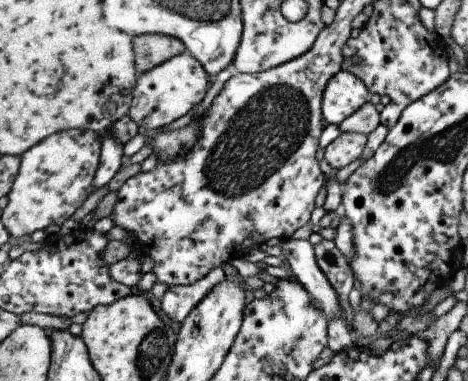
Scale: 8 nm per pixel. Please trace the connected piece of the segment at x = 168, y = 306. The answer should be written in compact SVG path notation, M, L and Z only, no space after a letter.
M220 267L197 280L194 284L183 287L167 287L161 297L161 311L172 321L181 323L195 304L207 294L207 290L225 280L225 274Z

